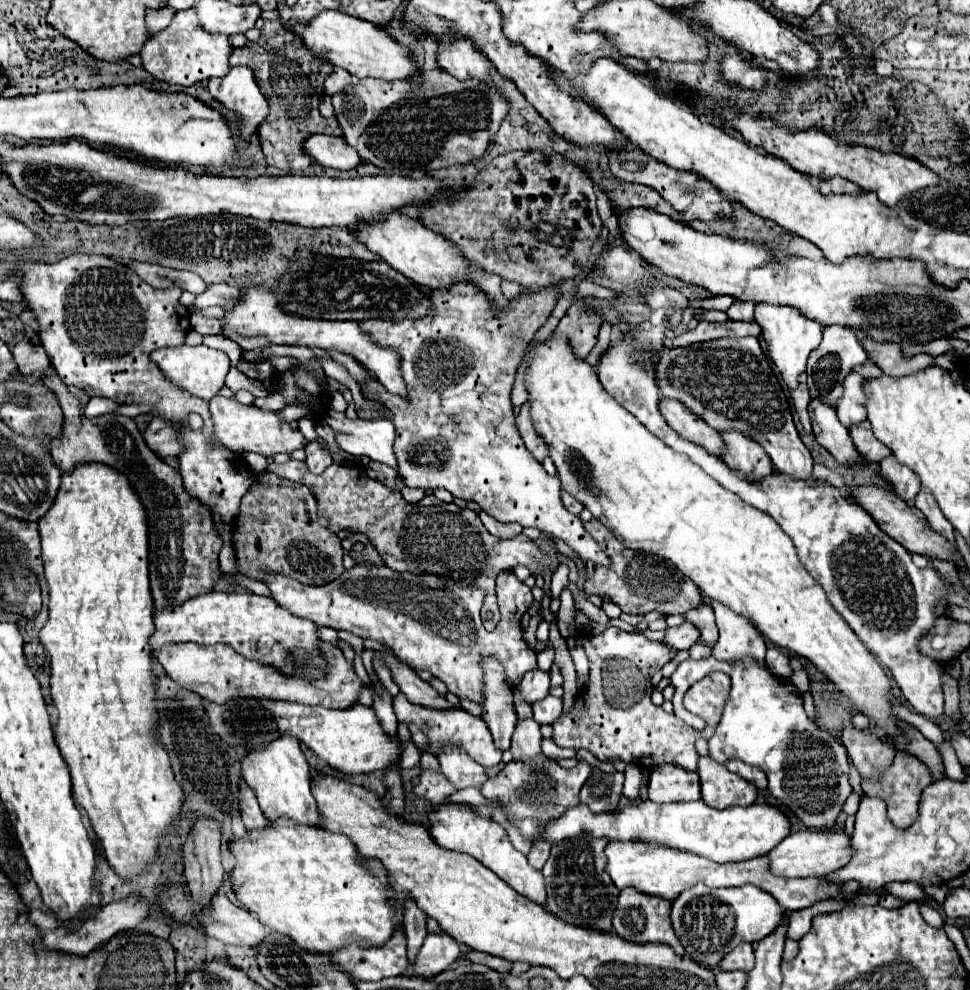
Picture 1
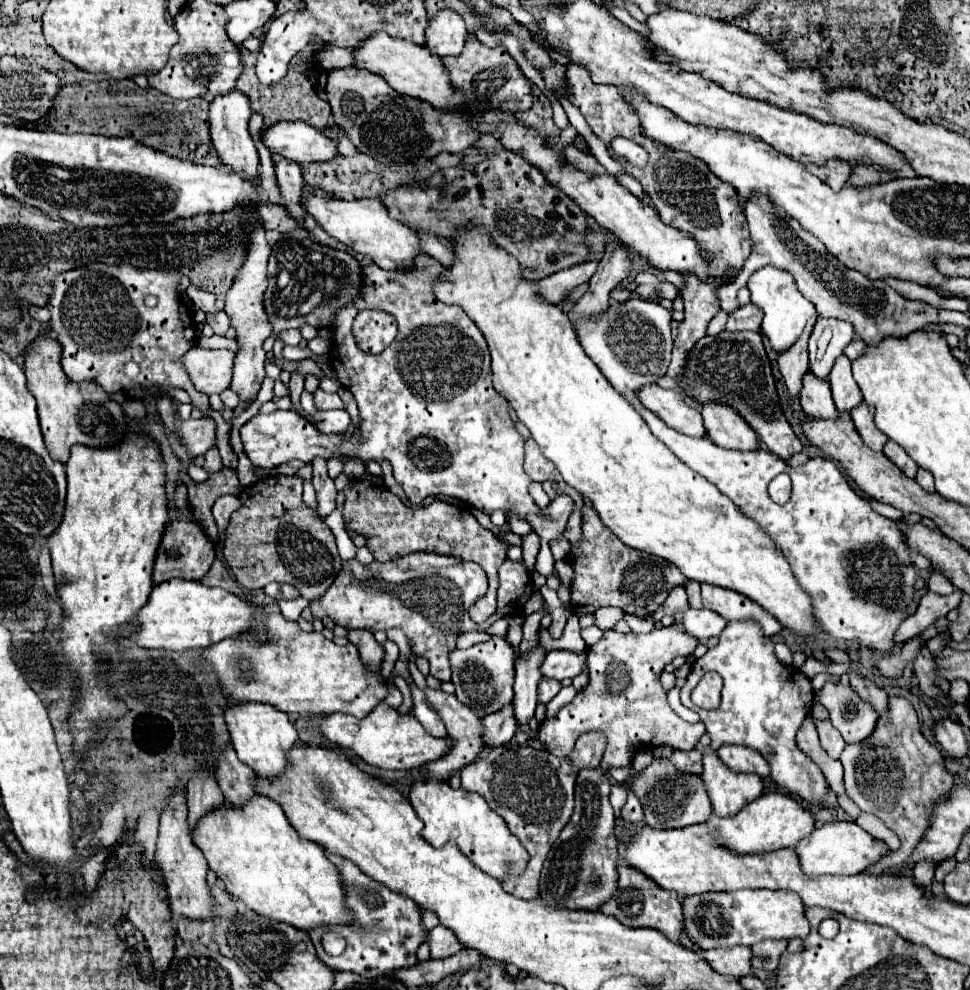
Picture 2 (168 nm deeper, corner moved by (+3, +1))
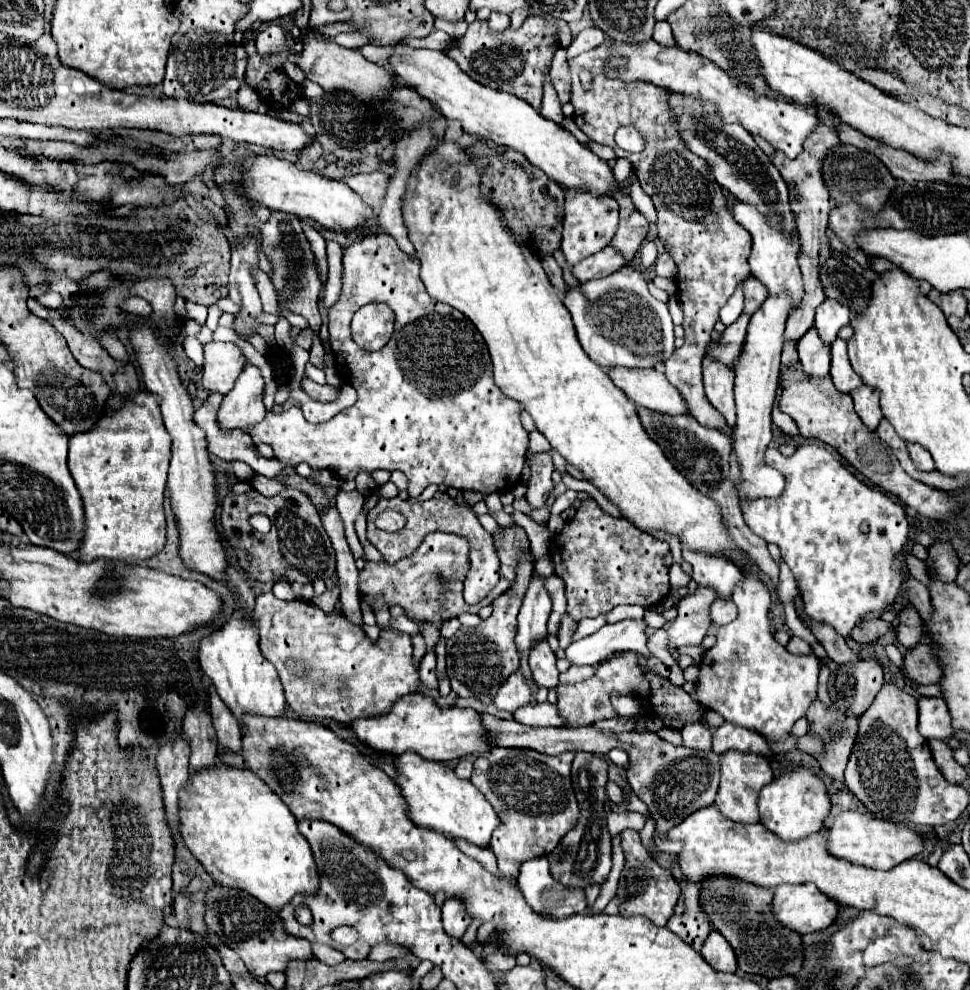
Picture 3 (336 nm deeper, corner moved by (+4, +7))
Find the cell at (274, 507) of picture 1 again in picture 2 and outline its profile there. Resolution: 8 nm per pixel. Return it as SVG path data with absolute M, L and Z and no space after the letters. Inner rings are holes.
M264 477L242 489L238 497L242 505L232 513L224 535L224 559L236 581L246 589L262 589L272 581L290 583L308 601L326 593L342 571L342 559L328 525L314 517L302 501L302 479Z

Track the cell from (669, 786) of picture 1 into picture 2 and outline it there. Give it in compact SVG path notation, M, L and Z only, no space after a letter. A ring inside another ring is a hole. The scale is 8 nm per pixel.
M698 749L690 751L690 753L678 753L674 751L670 755L670 761L676 769L684 771L684 773L692 773L692 775L700 775L702 773L702 753Z

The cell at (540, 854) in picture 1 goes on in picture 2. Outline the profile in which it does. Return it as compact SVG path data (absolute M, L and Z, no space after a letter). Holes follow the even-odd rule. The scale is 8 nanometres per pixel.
M586 733L576 741L576 747L568 757L556 757L548 751L522 745L518 749L504 751L494 763L478 759L460 771L462 789L482 795L488 801L488 805L506 821L508 829L520 839L520 843L526 847L530 855L528 867L522 877L502 881L504 891L508 889L508 893L520 899L538 897L538 877L546 853L570 821L574 809L576 775L580 773L580 769L596 767L600 763L604 747L606 741L600 733Z

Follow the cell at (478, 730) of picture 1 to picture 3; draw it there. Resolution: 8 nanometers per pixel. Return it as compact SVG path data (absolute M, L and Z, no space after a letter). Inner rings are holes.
M521 669L515 671L515 675L511 675L511 679L507 679L507 683L503 683L503 687L499 689L499 693L495 697L495 705L509 713L527 705L529 701L531 701L531 687L527 685Z

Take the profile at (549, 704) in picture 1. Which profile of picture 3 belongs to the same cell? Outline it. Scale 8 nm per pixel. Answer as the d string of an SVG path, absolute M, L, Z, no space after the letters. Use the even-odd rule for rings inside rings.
M547 639L543 643L539 643L539 647L535 647L535 651L531 651L529 655L529 667L533 673L533 679L539 687L557 687L559 685L559 671L555 667L555 653L551 651Z

